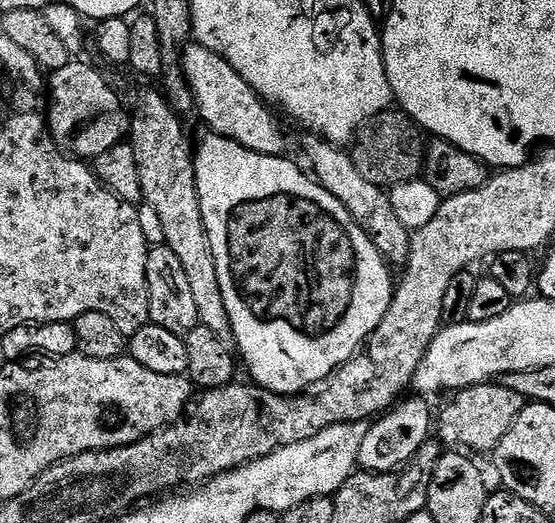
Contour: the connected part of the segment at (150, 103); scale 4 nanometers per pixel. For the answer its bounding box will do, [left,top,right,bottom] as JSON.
[129,90,235,345]

